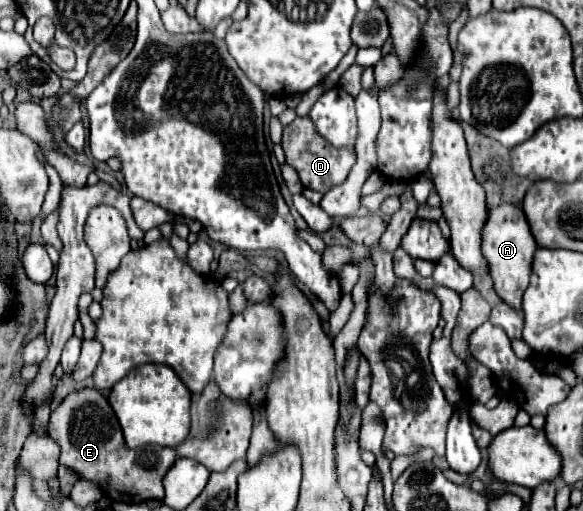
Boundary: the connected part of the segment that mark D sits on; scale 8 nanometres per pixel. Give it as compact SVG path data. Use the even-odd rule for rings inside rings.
M309 116L305 118L295 118L291 124L287 124L283 128L283 138L281 138L281 146L283 146L283 152L285 152L285 160L287 164L291 164L303 186L309 188L309 190L315 190L315 192L321 192L325 194L327 190L331 190L331 186L343 182L343 178L347 178L349 174L349 168L355 164L355 148L353 146L333 146L329 144L313 126L313 122L309 120Z

